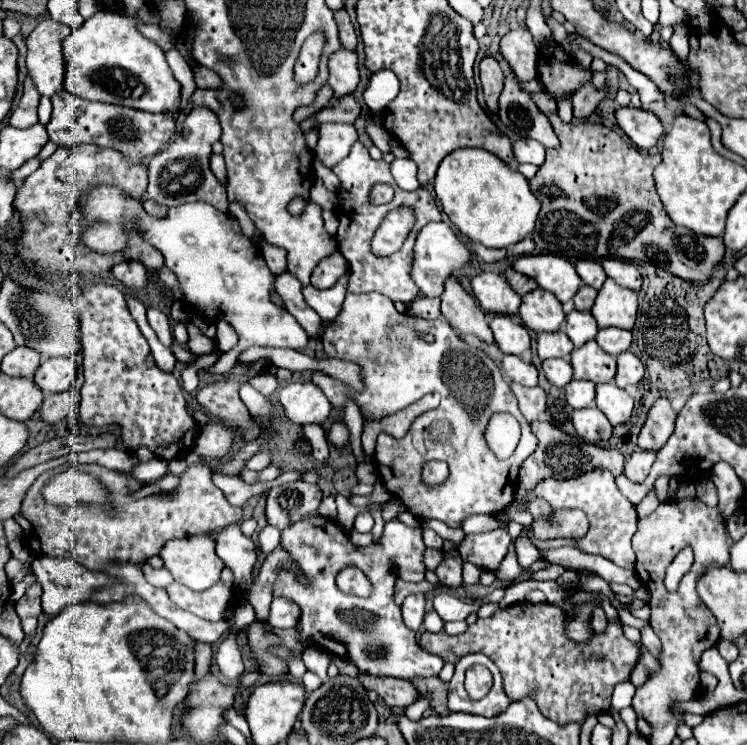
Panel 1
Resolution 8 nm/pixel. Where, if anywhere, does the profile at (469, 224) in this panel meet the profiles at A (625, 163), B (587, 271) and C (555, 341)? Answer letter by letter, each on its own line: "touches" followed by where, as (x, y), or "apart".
A: touches (540, 205)
B: apart
C: apart

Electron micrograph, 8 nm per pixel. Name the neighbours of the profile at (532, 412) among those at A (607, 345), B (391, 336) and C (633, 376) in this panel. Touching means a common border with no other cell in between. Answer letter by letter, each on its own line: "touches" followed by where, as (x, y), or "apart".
A: apart
B: touches (518, 405)
C: apart

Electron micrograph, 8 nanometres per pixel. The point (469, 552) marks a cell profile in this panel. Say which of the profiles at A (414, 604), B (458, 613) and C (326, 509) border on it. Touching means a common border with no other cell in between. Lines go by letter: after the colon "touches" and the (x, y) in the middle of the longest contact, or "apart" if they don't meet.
A: apart
B: apart
C: apart

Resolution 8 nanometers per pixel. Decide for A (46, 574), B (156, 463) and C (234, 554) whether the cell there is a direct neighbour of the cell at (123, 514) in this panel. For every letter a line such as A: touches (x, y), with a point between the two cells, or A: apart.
A: touches (83, 567)
B: touches (136, 479)
C: touches (226, 527)

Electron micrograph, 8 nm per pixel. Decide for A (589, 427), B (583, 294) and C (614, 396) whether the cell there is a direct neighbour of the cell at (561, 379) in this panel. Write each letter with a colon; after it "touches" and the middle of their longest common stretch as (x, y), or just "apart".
A: apart
B: apart
C: apart

